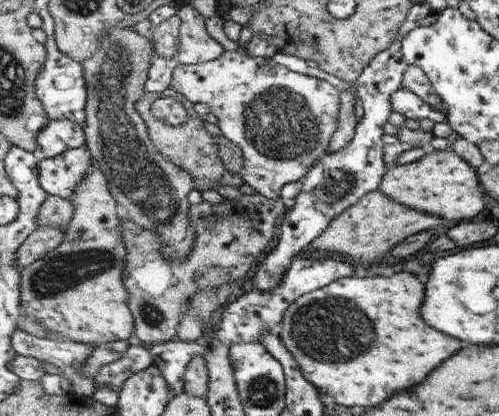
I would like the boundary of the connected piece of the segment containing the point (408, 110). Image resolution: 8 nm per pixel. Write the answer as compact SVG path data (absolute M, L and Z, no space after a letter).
M399 88L390 96L390 103L392 111L403 114L409 124L420 121L423 118L429 118L433 122L447 123L447 109L437 112L429 104L423 102L419 96L407 89Z

